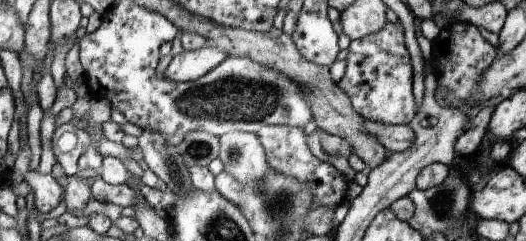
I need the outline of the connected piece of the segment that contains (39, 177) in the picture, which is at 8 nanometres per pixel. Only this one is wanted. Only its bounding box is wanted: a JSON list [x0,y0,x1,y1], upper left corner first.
[25,171,63,215]

